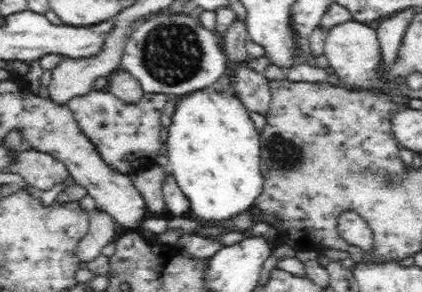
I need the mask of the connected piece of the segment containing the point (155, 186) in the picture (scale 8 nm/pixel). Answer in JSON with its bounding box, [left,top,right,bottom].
[132,163,169,213]

